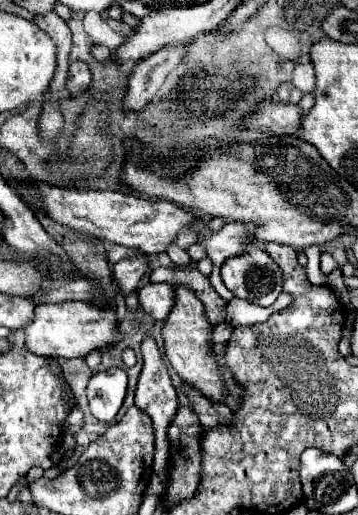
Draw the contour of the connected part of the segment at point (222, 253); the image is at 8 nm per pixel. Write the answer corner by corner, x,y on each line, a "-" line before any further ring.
224,223
224,227
222,227
220,231
216,231
216,233
208,235
208,237
204,237
204,239
200,241
200,245
206,249
206,255
212,259
214,269
218,269
218,267
228,259
228,257
232,257
232,255
240,253
240,249
244,249
244,245
250,241
250,237
248,237
250,229
252,229
252,225
242,225
242,223

